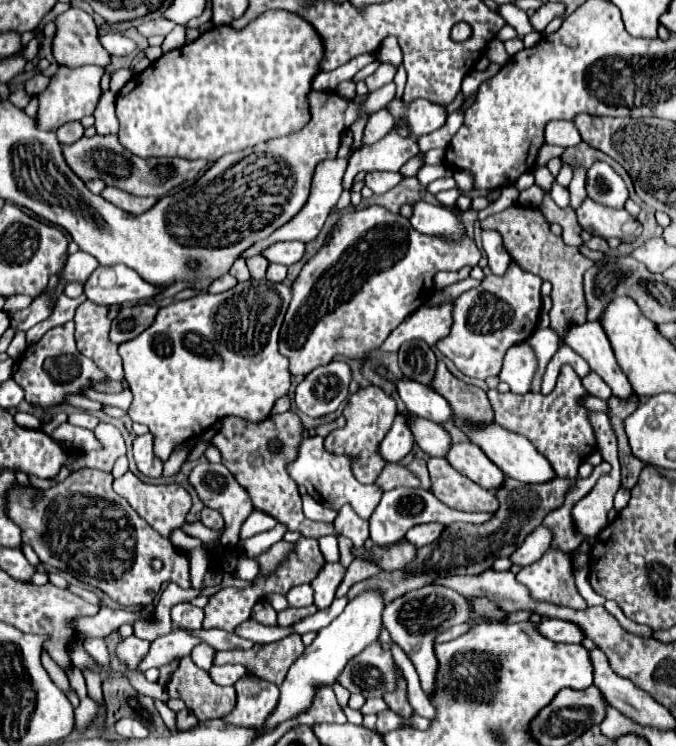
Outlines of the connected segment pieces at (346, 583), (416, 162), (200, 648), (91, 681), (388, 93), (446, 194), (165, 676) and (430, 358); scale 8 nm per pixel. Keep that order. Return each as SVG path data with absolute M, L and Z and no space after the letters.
M355 558L355 560L351 562L351 566L347 568L341 586L337 588L335 598L347 596L347 590L349 590L353 584L357 584L357 582L361 582L361 580L365 580L365 578L371 578L371 576L375 576L375 574L379 574L379 572L381 572L379 564L375 564L375 562L371 562L371 560L359 560L359 558Z
M417 154L415 158L407 160L399 172L401 172L403 176L417 176L417 172L419 172L419 168L421 168L423 164L425 164L425 162L423 162L423 154Z
M197 644L193 648L193 652L191 652L191 658L201 670L209 672L209 668L213 666L213 660L215 660L215 650L211 646L207 646L207 644Z
M83 672L83 676L85 676L85 680L87 680L89 698L93 698L101 708L105 708L103 696L101 696L101 676L95 674L95 672Z
M391 82L391 84L385 84L383 88L379 88L379 90L375 90L375 92L369 94L363 110L365 110L367 114L371 114L371 112L375 112L375 110L381 110L381 108L387 106L387 102L389 102L393 96L395 96L395 84L393 84L393 82Z
M457 188L443 190L443 192L437 192L437 194L435 194L435 198L437 198L437 200L439 200L443 206L451 208L451 204L455 204L455 200L459 198L459 190L457 190Z
M175 660L172 663L168 665L164 665L159 668L159 678L158 683L165 686L168 681L170 680L171 676L175 672L175 670L178 668L179 660Z
M423 340L405 342L399 348L399 368L405 378L425 386L433 386L435 378L435 354Z

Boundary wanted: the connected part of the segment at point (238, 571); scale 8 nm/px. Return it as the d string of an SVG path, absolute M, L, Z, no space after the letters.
M240 557L236 568L232 572L235 578L243 580L254 580L259 573L259 565L257 561L246 557Z

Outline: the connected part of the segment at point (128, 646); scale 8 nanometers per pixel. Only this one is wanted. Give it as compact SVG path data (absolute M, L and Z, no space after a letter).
M131 636L131 638L121 640L121 642L117 644L115 654L117 654L119 662L121 662L129 672L139 672L139 664L143 662L145 654L149 652L149 646L151 646L151 642L139 640L137 636Z

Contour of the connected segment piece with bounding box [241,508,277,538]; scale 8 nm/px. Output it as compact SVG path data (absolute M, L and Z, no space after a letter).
M257 508L249 514L249 518L243 522L241 526L241 538L249 538L253 534L259 534L259 532L265 532L265 530L271 530L275 528L277 520L273 516L267 516L267 512L259 512Z

